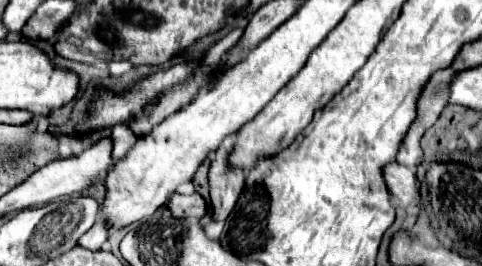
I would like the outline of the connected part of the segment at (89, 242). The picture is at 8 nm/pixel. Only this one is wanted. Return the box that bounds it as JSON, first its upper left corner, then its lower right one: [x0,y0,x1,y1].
[80,220,110,250]

